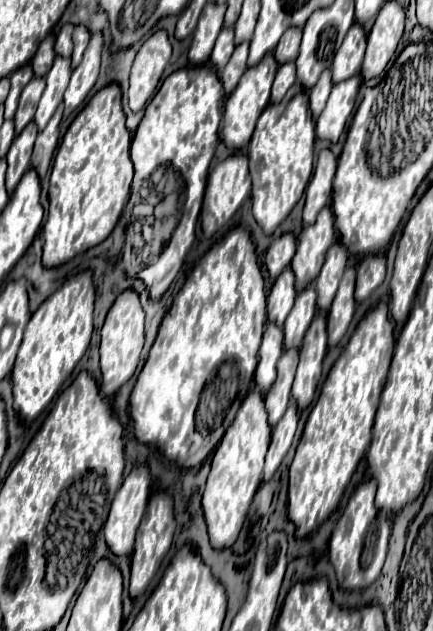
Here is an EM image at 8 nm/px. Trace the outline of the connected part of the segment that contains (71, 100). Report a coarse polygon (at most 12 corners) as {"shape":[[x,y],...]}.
{"shape":[[91,33],[83,61],[65,91],[65,115],[75,111],[99,75],[103,35]]}

